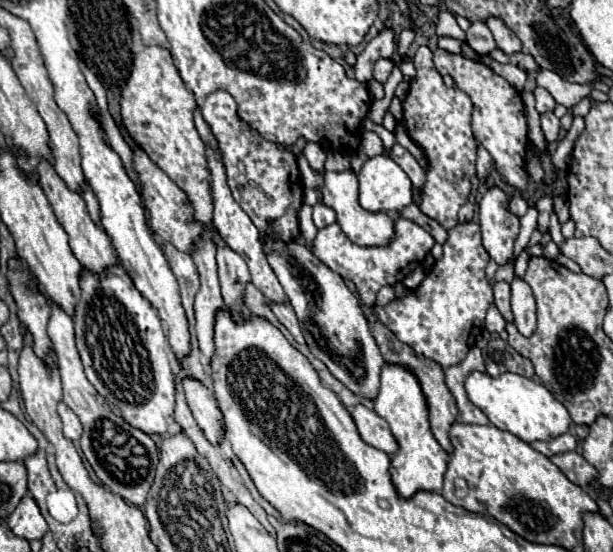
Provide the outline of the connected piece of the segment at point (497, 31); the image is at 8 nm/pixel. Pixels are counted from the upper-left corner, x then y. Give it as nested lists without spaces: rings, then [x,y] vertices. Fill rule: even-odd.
[[[490,17],[490,19],[486,19],[484,21],[486,25],[488,25],[488,29],[492,31],[492,35],[494,35],[494,39],[496,39],[496,45],[498,45],[498,49],[502,49],[506,55],[512,55],[512,53],[516,53],[516,51],[520,51],[522,49],[522,43],[520,43],[520,39],[500,21],[500,19],[496,19],[496,17]]]

